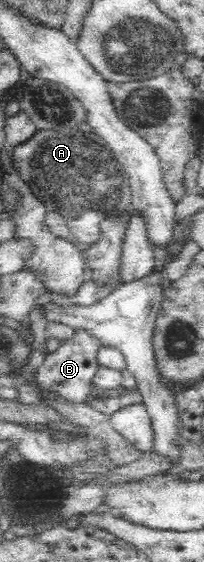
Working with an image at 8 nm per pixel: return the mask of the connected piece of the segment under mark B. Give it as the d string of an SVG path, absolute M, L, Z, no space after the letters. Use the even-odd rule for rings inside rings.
M75 329L76 333L61 342L60 347L52 353L48 353L42 365L38 366L35 381L39 387L45 387L49 391L57 391L59 397L67 399L70 403L88 403L92 396L90 389L93 385L93 377L100 366L97 360L97 351L102 343L99 337L90 333L88 329Z

